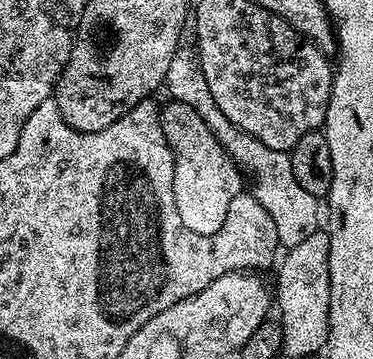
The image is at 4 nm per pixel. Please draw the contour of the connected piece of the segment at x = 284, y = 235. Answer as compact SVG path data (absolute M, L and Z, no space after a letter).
M236 131L233 136L233 138L228 138L227 135L221 136L220 143L233 150L240 148L239 162L245 168L247 168L246 166L252 167L256 173L257 189L255 188L254 194L260 200L262 209L266 209L266 213L270 213L270 221L274 221L279 246L289 249L301 244L306 237L321 226L321 200L315 195L306 193L306 189L302 189L302 185L298 185L298 177L294 177L292 157L289 152L270 149L266 145L262 145L262 141L258 141L258 137L250 137L250 133L245 131Z

